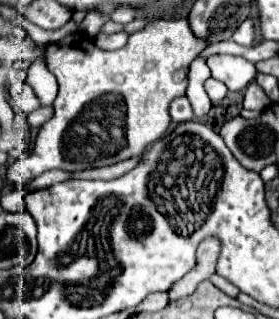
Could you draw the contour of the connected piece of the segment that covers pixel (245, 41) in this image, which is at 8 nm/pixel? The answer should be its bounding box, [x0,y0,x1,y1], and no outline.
[233,20,255,46]

